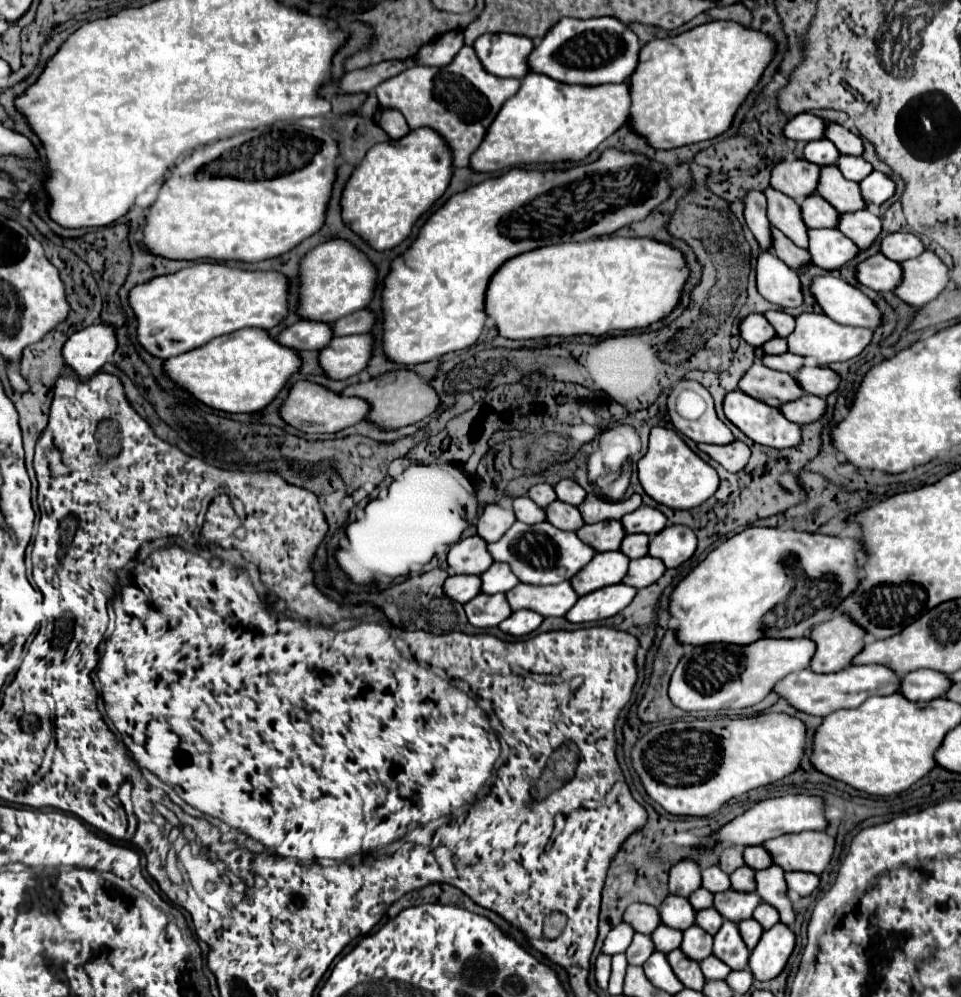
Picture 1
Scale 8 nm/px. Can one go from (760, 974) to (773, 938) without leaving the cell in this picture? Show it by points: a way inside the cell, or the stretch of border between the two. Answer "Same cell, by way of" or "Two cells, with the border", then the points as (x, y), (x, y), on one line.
Same cell, by way of (759, 966)

